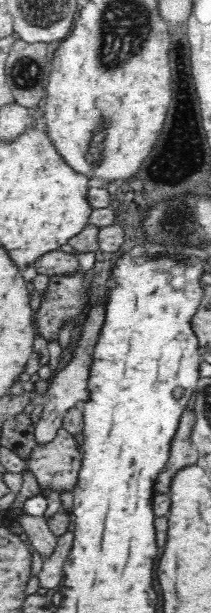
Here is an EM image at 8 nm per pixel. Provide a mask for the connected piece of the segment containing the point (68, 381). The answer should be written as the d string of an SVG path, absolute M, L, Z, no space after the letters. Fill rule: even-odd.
M103 303L95 305L93 307L85 321L82 335L76 348L74 359L61 371L57 372L57 375L52 377L52 381L48 386L48 392L44 397L44 408L39 421L35 427L35 443L40 447L51 444L51 441L55 439L58 431L61 429L61 419L63 419L64 413L67 413L67 409L71 409L77 401L87 401L89 399L88 381L89 381L89 365L91 365L91 349L99 337L99 331L101 325L103 325L103 319L105 319L105 308Z

